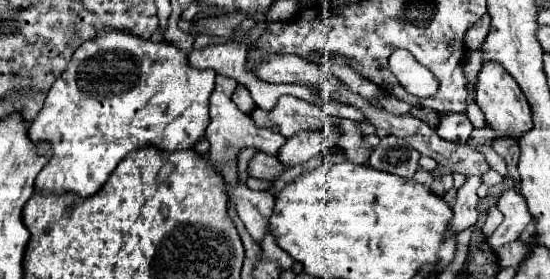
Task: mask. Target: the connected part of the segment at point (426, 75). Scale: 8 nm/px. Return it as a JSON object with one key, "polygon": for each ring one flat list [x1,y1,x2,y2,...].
{"polygon":[[397,49,390,55,390,69,400,85,412,95,428,97,438,90,438,82,427,68,418,63,405,49]]}

